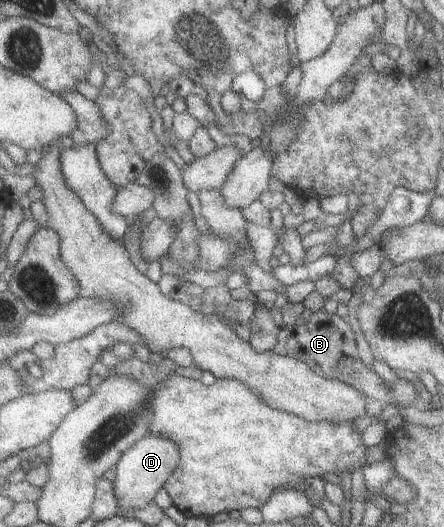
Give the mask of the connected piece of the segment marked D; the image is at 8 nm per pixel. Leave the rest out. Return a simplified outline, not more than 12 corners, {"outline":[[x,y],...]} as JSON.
{"outline":[[148,434],[115,464],[117,506],[146,508],[179,465],[177,444]]}

